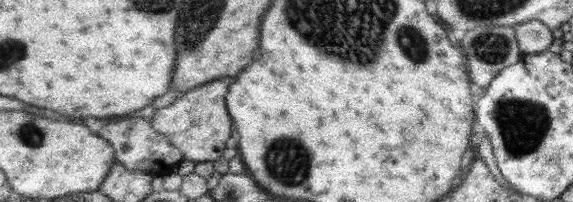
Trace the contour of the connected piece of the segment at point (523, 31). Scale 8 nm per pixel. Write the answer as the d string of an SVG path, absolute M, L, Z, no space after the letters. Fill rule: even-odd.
M530 19L512 26L517 47L522 54L535 54L548 49L551 30L540 21Z

